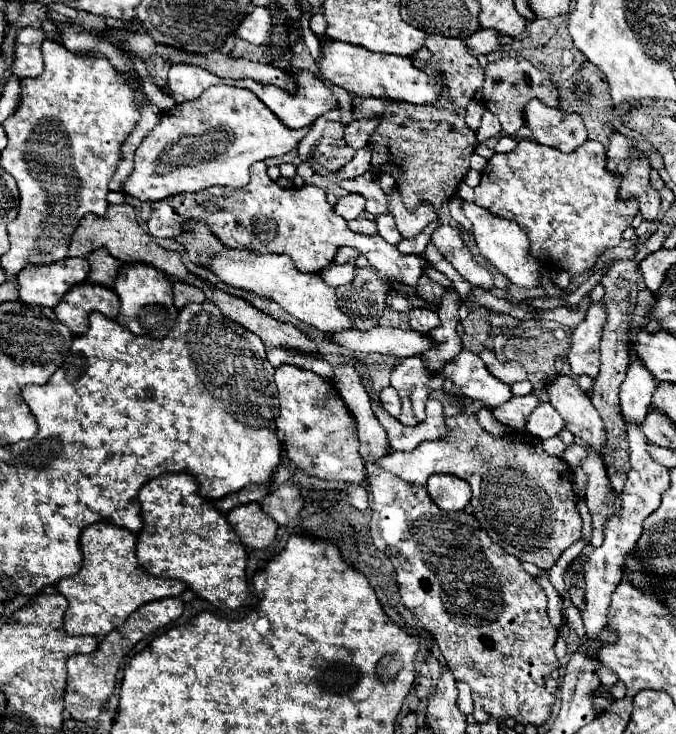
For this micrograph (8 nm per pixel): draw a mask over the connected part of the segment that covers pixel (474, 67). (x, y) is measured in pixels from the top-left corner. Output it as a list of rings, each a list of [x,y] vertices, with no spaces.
[[[429,35],[427,47],[413,55],[415,65],[423,67],[429,75],[443,73],[447,87],[443,95],[429,105],[411,105],[403,101],[383,103],[381,99],[365,99],[359,107],[353,107],[353,119],[381,115],[381,123],[371,135],[369,149],[373,153],[371,163],[381,165],[383,173],[389,173],[397,181],[397,189],[403,195],[407,207],[415,207],[419,201],[429,201],[437,211],[449,201],[461,181],[465,179],[469,159],[473,155],[475,135],[465,125],[465,111],[473,99],[475,89],[483,85],[483,69],[479,61],[467,53],[463,39],[451,39],[443,35]]]

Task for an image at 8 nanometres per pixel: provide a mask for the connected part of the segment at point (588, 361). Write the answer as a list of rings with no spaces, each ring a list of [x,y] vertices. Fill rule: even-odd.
[[[603,301],[591,303],[587,317],[573,329],[569,363],[575,375],[591,375],[599,373],[599,343],[603,325],[607,323],[607,309]]]

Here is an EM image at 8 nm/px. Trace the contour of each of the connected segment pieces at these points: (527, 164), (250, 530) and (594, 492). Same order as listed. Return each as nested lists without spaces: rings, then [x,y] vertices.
[[[523,139],[513,151],[495,153],[487,161],[481,183],[475,187],[475,203],[499,217],[515,221],[529,237],[529,253],[543,265],[545,271],[567,271],[573,277],[591,271],[603,249],[619,245],[621,233],[639,213],[639,203],[635,199],[619,199],[619,185],[621,179],[607,169],[607,151],[599,141],[589,139],[573,153],[563,153]]]
[[[247,503],[231,509],[227,513],[227,521],[239,535],[241,543],[247,549],[265,549],[273,543],[277,533],[277,523],[267,517],[259,503]]]
[[[587,447],[587,457],[581,461],[581,467],[587,475],[587,491],[585,491],[585,501],[589,507],[589,513],[593,517],[593,539],[591,545],[599,547],[603,543],[603,527],[615,511],[621,507],[619,495],[611,491],[611,485],[607,483],[607,473],[601,455]]]

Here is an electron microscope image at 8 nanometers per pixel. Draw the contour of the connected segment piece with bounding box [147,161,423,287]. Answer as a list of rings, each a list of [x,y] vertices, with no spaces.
[[[263,161],[251,167],[251,181],[243,189],[209,187],[199,193],[173,195],[171,199],[151,203],[151,219],[147,221],[147,229],[153,237],[177,237],[181,235],[181,225],[187,221],[205,223],[215,237],[231,249],[251,251],[257,255],[285,253],[295,261],[299,271],[307,273],[317,273],[329,267],[337,249],[347,245],[363,253],[369,265],[379,269],[387,279],[415,287],[423,275],[423,257],[399,253],[399,249],[387,243],[381,235],[353,233],[347,227],[347,221],[335,215],[323,189],[315,185],[281,189],[273,179],[269,179]]]

